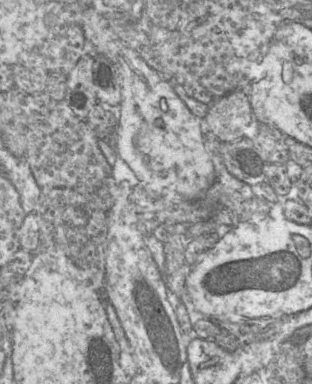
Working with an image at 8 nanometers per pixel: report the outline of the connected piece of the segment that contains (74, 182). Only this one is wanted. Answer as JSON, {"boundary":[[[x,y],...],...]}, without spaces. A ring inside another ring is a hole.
{"boundary":[[[65,101],[55,102],[44,117],[34,117],[27,127],[26,159],[40,188],[68,187],[82,194],[93,193],[113,173],[98,146],[98,138]]]}

